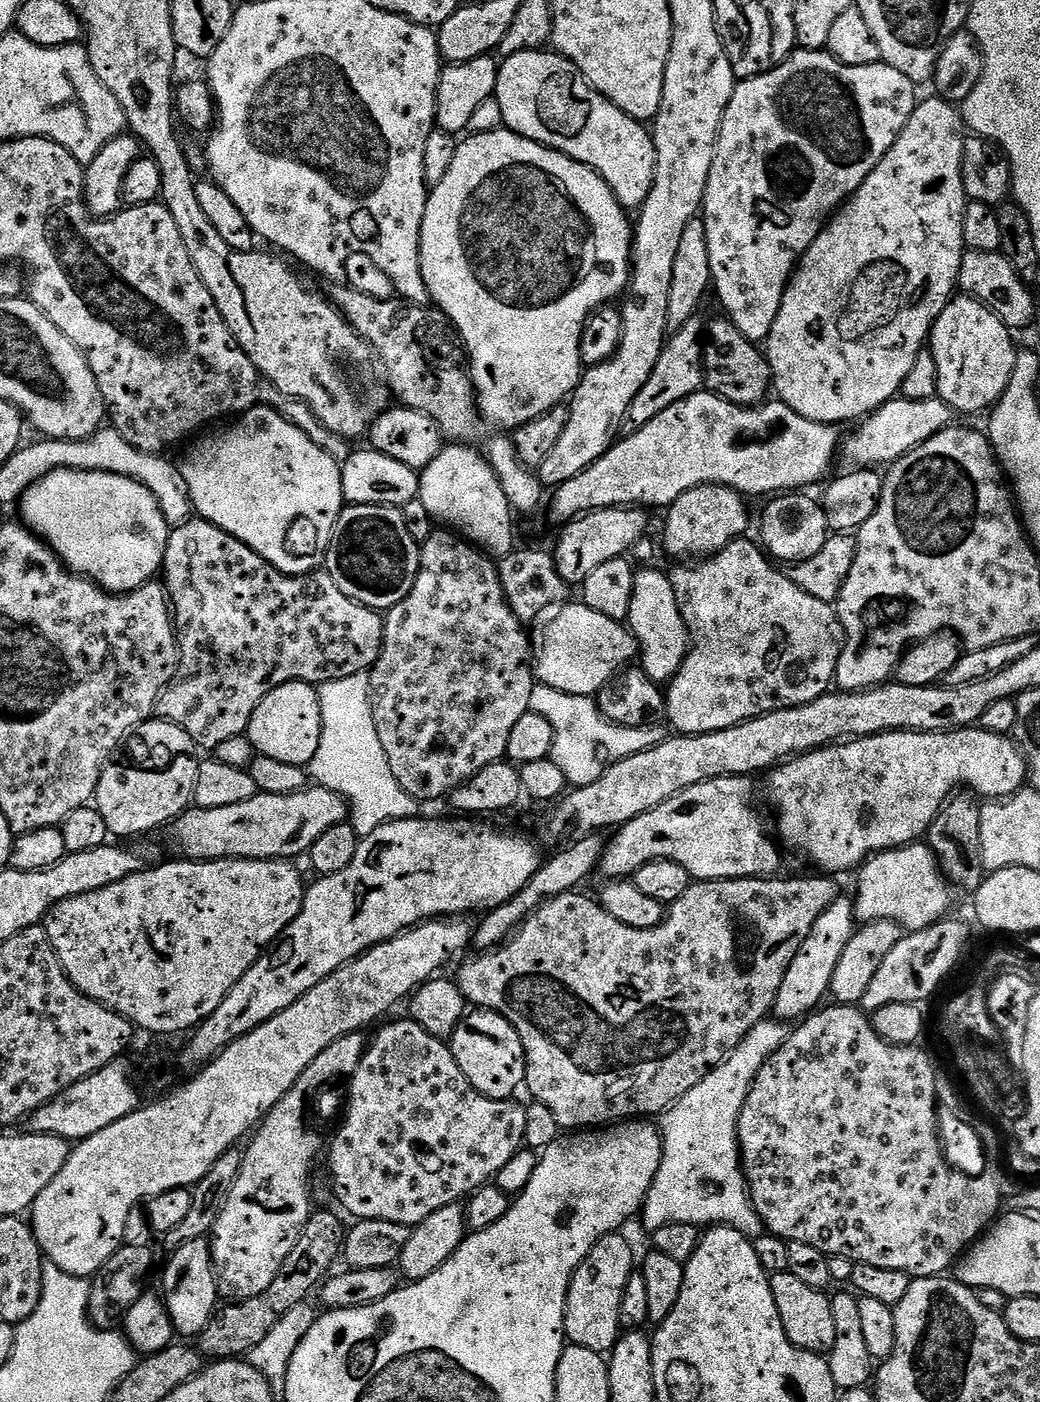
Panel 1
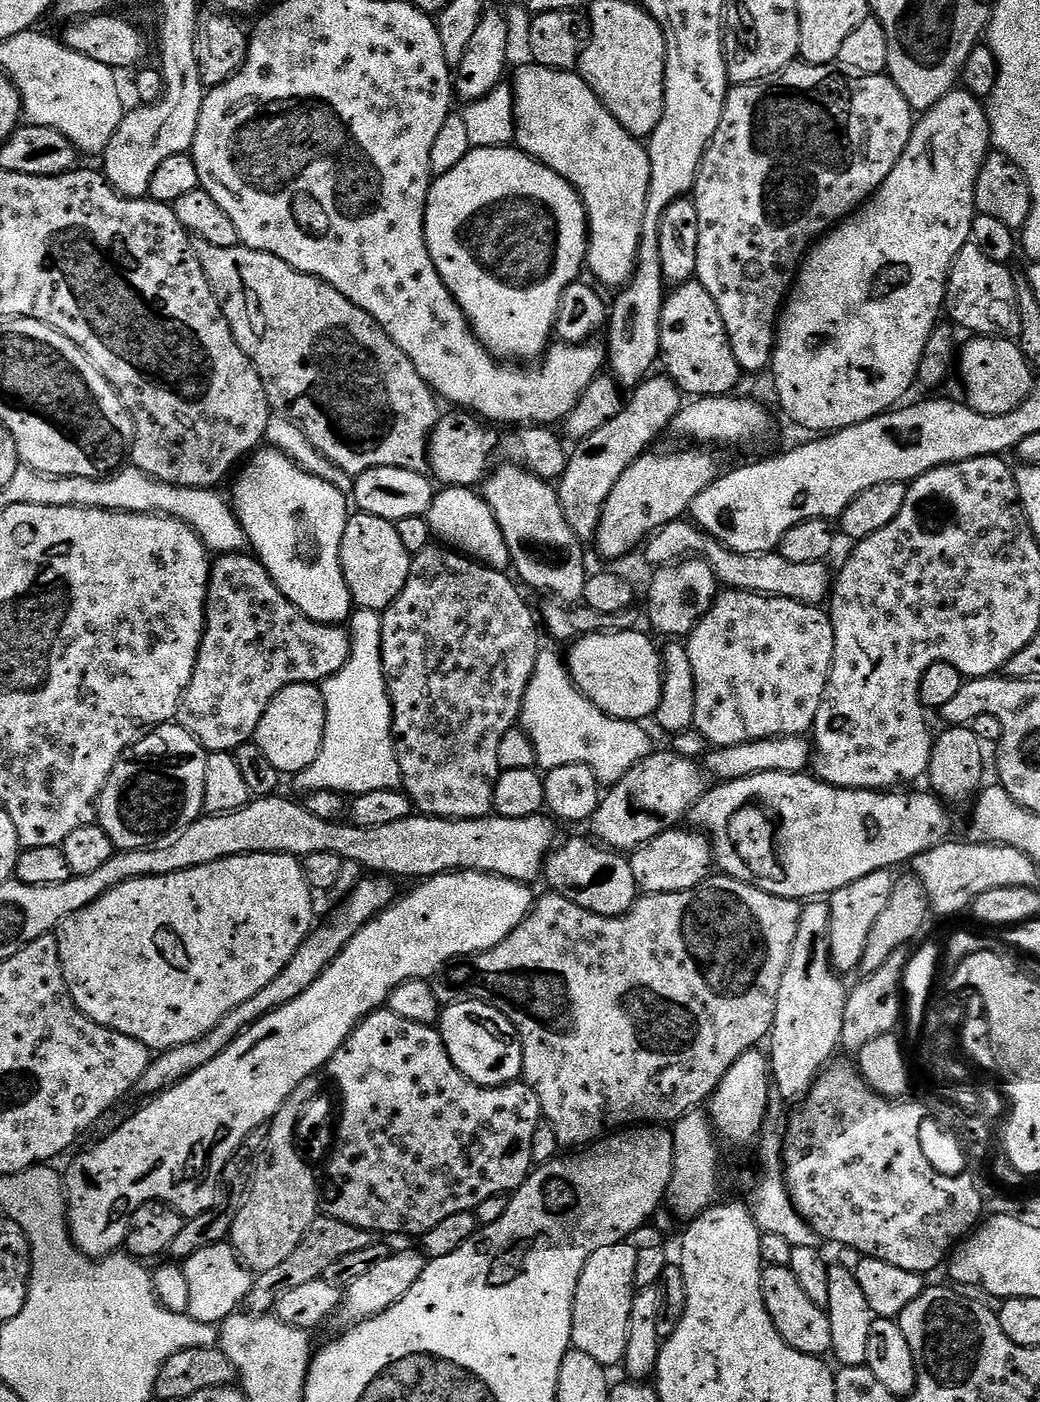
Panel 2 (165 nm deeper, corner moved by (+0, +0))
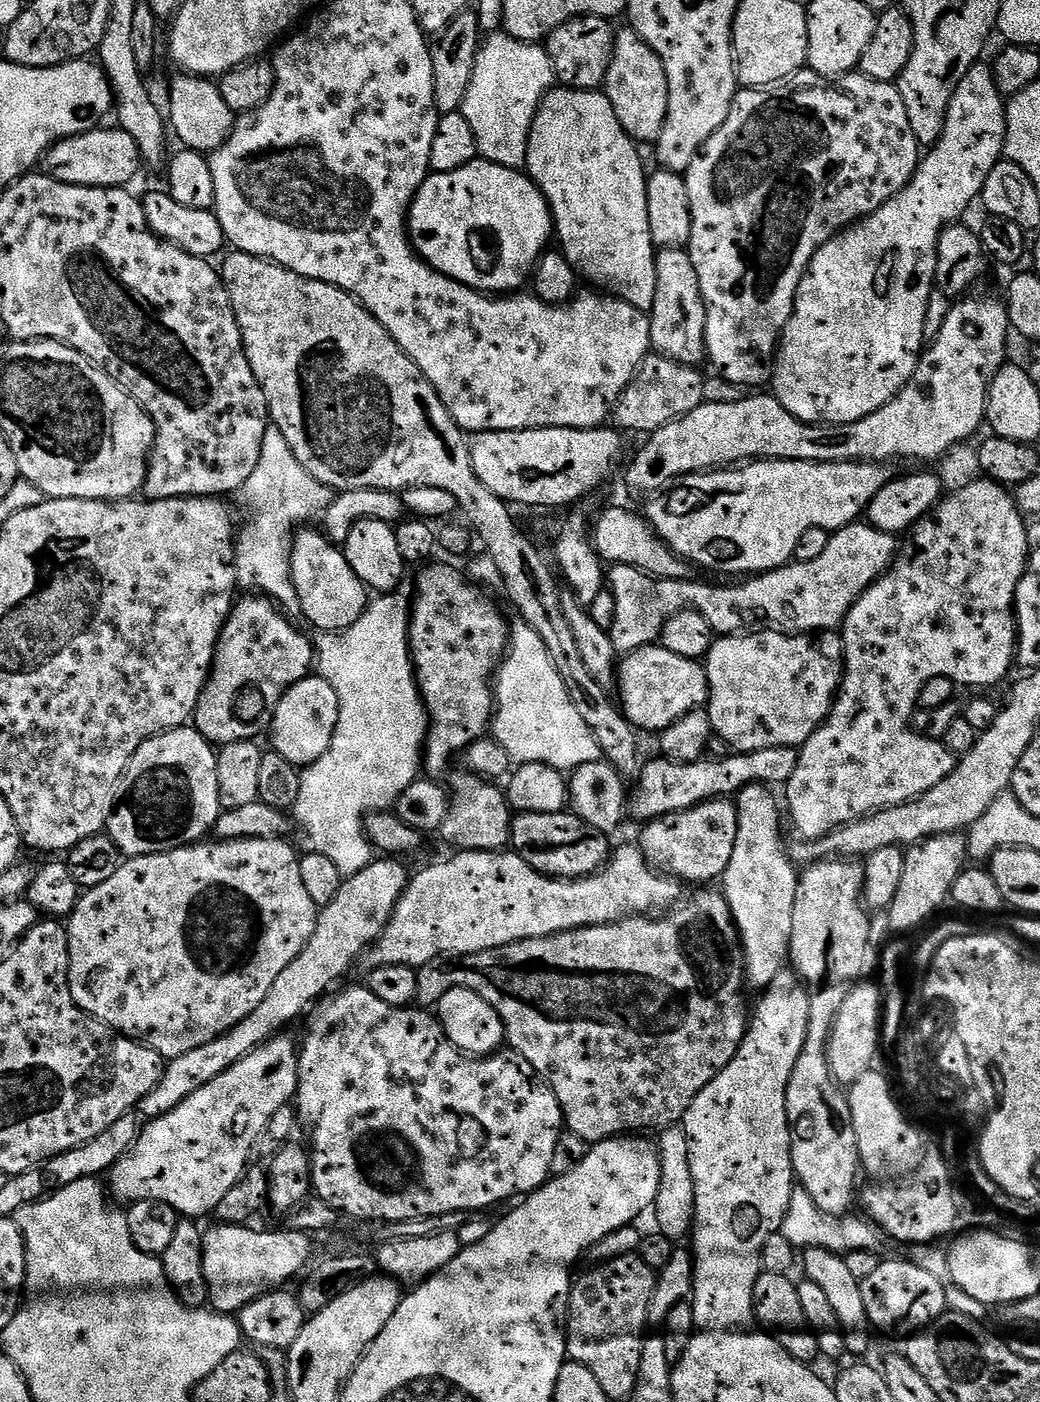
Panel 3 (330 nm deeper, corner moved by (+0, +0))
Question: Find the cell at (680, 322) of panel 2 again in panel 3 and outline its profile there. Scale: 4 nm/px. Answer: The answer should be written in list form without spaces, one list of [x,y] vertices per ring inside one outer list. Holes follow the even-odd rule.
[[[662,248],[656,254],[656,293],[654,294],[654,306],[650,313],[650,338],[652,339],[652,348],[659,355],[665,356],[668,360],[676,360],[679,364],[689,366],[703,365],[706,360],[706,306],[702,298],[702,290],[698,286],[698,270],[694,270],[694,262],[690,258],[687,250],[682,248]]]

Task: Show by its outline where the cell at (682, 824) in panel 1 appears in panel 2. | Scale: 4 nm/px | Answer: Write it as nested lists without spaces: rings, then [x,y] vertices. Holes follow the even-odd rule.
[[[759,772],[758,774],[754,774],[753,776],[743,776],[740,780],[725,780],[723,782],[717,783],[715,785],[717,788],[709,787],[707,791],[705,791],[704,795],[701,796],[700,800],[697,801],[695,805],[691,808],[690,811],[690,820],[693,825],[697,829],[703,830],[711,845],[712,845],[712,854],[714,857],[714,864],[717,869],[725,876],[733,876],[736,880],[746,880],[749,881],[759,887],[765,888],[767,892],[774,893],[775,896],[781,896],[782,898],[786,898],[787,900],[799,900],[801,902],[807,901],[809,898],[824,898],[829,894],[834,893],[839,890],[842,886],[846,886],[850,882],[858,882],[858,878],[866,878],[866,874],[870,874],[871,872],[878,872],[881,870],[892,870],[895,869],[895,864],[904,864],[906,865],[911,861],[914,857],[919,855],[920,853],[926,851],[928,848],[932,848],[935,845],[941,843],[949,834],[948,832],[948,812],[946,809],[945,801],[941,800],[939,796],[933,794],[931,791],[925,790],[925,792],[912,792],[909,796],[903,796],[903,791],[900,790],[873,790],[870,788],[835,788],[832,784],[826,784],[822,780],[816,779],[815,775],[805,774],[804,772]]]

